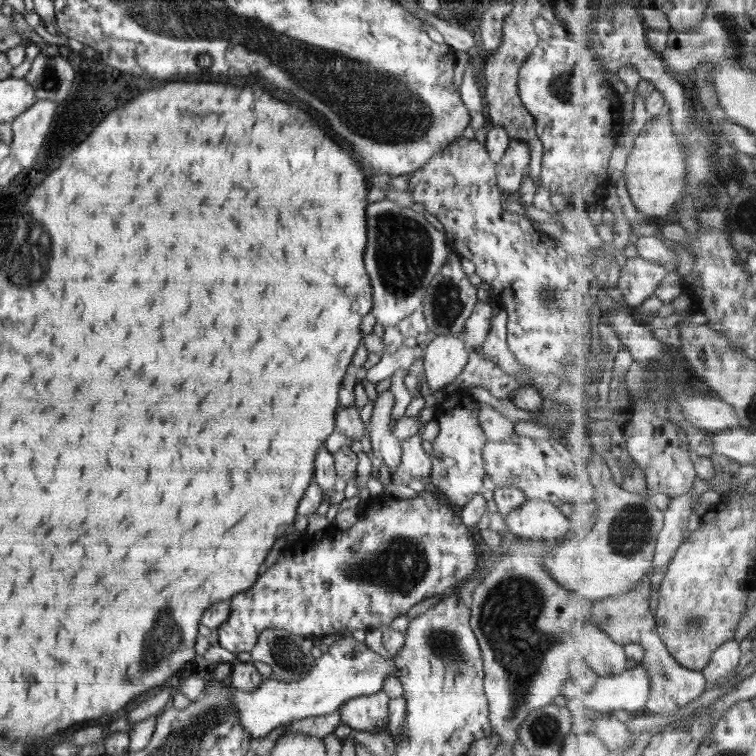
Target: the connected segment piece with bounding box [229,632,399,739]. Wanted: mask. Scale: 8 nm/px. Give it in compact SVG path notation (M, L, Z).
M349 632L343 633L343 639L337 640L328 648L326 654L315 660L314 667L299 681L282 682L268 678L258 688L250 692L229 686L229 696L239 723L254 739L262 738L274 728L312 716L324 716L339 708L347 701L359 696L376 694L382 690L386 676L398 674L394 660L386 660L360 642Z

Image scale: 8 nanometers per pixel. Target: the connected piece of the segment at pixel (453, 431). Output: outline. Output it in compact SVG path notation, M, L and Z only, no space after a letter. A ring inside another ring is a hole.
M449 391L446 400L436 405L434 412L440 430L432 443L432 472L428 480L448 497L453 505L452 512L458 516L472 496L484 490L482 449L488 438L479 421L479 403L464 391Z

